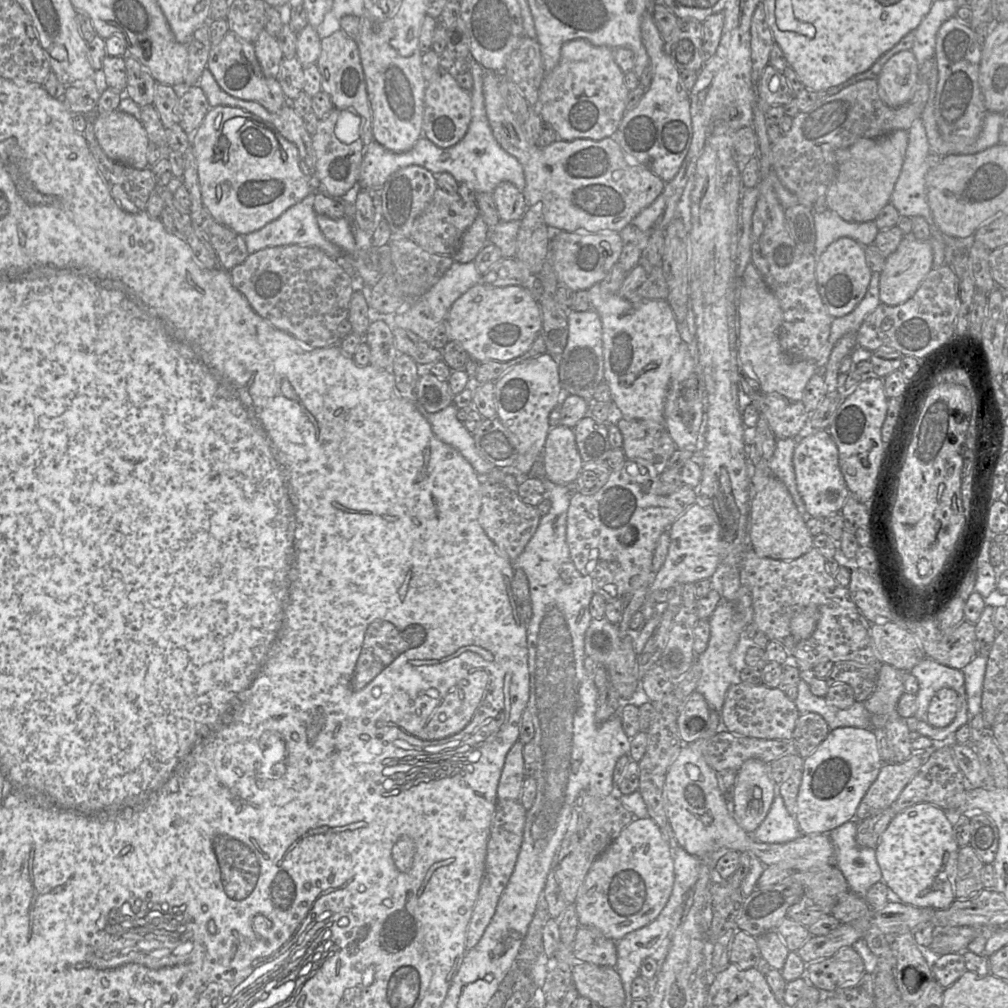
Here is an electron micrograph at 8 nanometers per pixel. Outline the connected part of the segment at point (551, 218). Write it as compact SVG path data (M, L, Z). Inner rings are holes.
M486 71L483 76L487 118L499 145L523 167L526 182L523 195L527 207L539 205L549 229L584 234L619 233L662 193L666 183L632 160L615 137L558 139L547 146L531 143L523 124L519 123L500 92L503 77L503 73L497 71Z

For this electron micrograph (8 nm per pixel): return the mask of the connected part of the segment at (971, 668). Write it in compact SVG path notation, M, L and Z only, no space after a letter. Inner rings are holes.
M976 655L971 662L962 669L965 679L968 714L970 720L982 711L982 694L987 659L987 655Z

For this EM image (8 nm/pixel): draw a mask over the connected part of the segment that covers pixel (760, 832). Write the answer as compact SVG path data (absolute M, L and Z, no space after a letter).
M776 794L765 819L752 833L762 843L786 843L803 835L797 826L795 817L787 811L782 797Z

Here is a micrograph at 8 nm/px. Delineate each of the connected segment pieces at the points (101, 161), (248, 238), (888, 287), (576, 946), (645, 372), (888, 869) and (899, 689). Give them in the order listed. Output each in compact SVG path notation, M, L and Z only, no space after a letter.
M94 110L87 114L90 116L85 116L84 137L112 197L120 208L128 213L146 212L149 196L157 188L151 168L135 169L108 158L99 146L94 133L93 126L98 113Z
M316 193L307 195L302 201L288 208L277 219L267 223L262 228L244 235L245 244L249 254L253 254L268 247L287 245L315 246L322 249L329 256L337 259L346 272L355 279L359 263L353 256L343 253L335 244L330 242L321 232L317 223L317 213L314 210L314 197Z
M906 235L896 251L886 258L880 273L881 303L894 307L909 300L932 268L933 252L929 241Z
M579 926L572 945L578 962L615 967L617 962L616 941L606 938L598 929Z
M600 284L588 289L590 309L599 315L602 322L602 345L604 380L608 384L612 401L626 419L651 420L664 423L664 404L670 380L670 361L679 350L682 338L672 308L664 299L628 301L616 294L603 294Z
M922 802L894 816L875 851L882 881L897 900L914 907L946 909L956 900L954 884L959 848L954 826L943 809Z
M886 663L880 666L875 691L863 702L871 715L886 715L896 709L900 697L905 692L904 672L909 671L900 671Z

